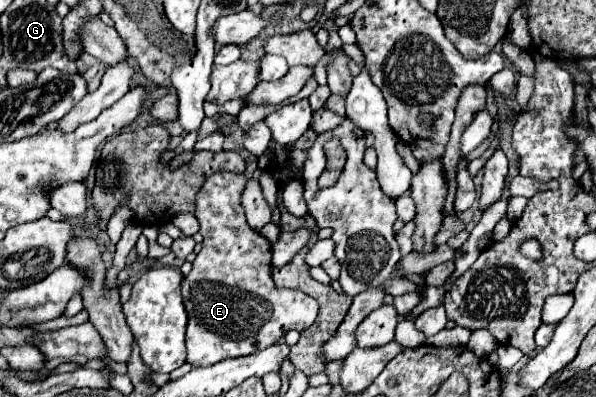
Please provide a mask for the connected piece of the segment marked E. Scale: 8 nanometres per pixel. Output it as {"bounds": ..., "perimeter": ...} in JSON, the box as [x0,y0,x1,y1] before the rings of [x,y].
{"bounds":[181,173,319,367],"perimeter":[[[215,173],[207,179],[203,189],[199,191],[199,199],[195,203],[195,217],[201,223],[203,249],[193,261],[193,269],[187,277],[183,277],[181,293],[183,305],[189,315],[187,323],[187,363],[193,367],[209,367],[217,361],[229,357],[243,357],[257,353],[273,343],[279,343],[281,337],[291,331],[303,331],[313,325],[319,305],[313,297],[291,291],[277,289],[271,279],[271,243],[257,231],[253,231],[245,221],[245,209],[241,205],[241,195],[245,191],[245,175],[237,173]]]}

